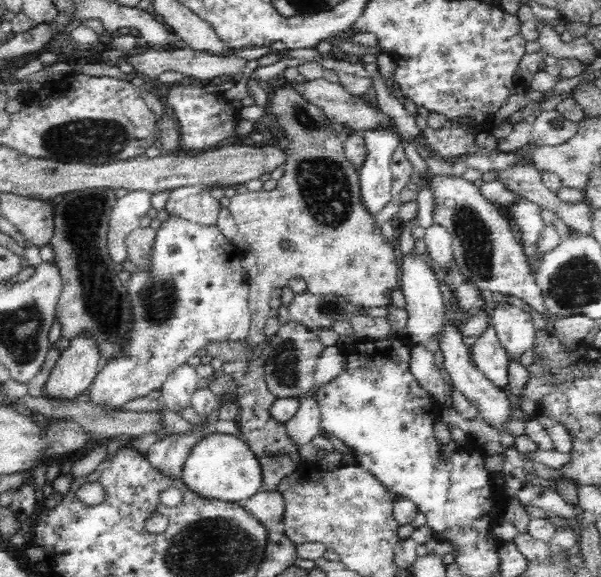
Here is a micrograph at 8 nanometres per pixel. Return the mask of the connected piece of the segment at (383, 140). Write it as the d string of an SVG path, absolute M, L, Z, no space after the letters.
M377 124L374 128L361 128L358 132L366 143L366 157L359 169L361 194L367 208L377 215L390 200L392 173L390 161L395 149L402 144L402 136L392 124Z

